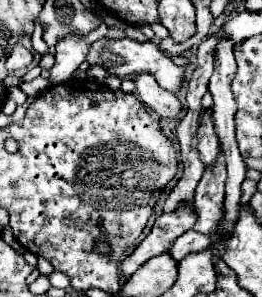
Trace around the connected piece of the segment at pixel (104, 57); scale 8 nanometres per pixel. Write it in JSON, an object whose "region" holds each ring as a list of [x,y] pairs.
{"region":[[[101,38],[91,46],[91,50],[87,54],[87,62],[89,64],[99,64],[105,70],[113,68],[113,74],[121,76],[121,78],[141,74],[141,72],[149,72],[149,74],[155,76],[155,80],[159,82],[159,86],[163,90],[173,92],[173,94],[177,94],[181,90],[183,80],[185,80],[185,70],[181,66],[173,64],[173,60],[153,42],[137,42],[137,40],[129,40],[129,38],[117,38],[117,40]]]}

